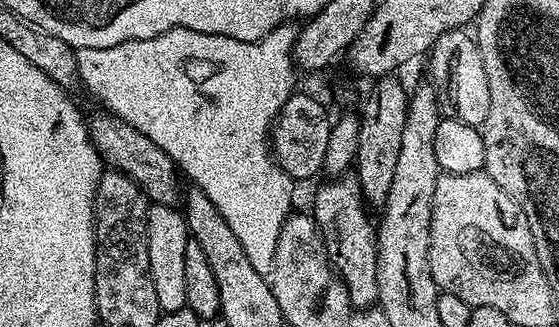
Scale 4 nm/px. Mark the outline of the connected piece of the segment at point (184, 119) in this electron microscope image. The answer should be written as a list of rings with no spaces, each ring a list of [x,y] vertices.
[[[286,22],[279,25],[275,30],[271,30],[261,40],[243,42],[242,40],[227,38],[226,36],[203,34],[190,28],[172,28],[170,32],[164,32],[155,38],[147,38],[146,40],[128,40],[122,44],[107,46],[106,48],[76,49],[80,83],[82,85],[86,84],[91,91],[97,92],[98,98],[109,107],[106,109],[112,115],[123,118],[135,130],[139,130],[147,138],[151,138],[151,142],[155,142],[161,147],[173,159],[174,165],[182,173],[185,171],[193,179],[192,183],[196,187],[201,188],[208,198],[211,199],[211,202],[215,203],[216,209],[223,214],[224,220],[235,236],[239,238],[244,248],[244,253],[247,254],[248,261],[251,262],[251,266],[254,266],[257,273],[264,276],[272,273],[279,234],[282,232],[282,226],[285,225],[286,219],[293,210],[291,202],[295,184],[290,176],[282,170],[281,165],[275,161],[271,149],[271,133],[274,131],[275,121],[281,113],[281,108],[284,107],[289,97],[294,95],[295,92],[295,88],[293,88],[294,45],[297,43],[298,33],[298,25],[295,26],[293,22]]]

